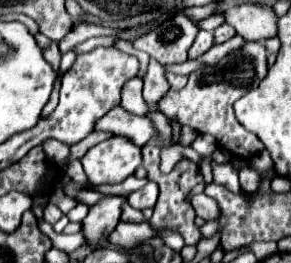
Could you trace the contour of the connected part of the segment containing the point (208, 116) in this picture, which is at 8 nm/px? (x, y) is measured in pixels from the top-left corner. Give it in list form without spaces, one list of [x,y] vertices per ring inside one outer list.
[[[246,42],[242,48],[228,54],[216,66],[204,66],[204,68],[194,70],[188,76],[188,84],[182,90],[170,90],[158,102],[158,106],[166,116],[176,118],[180,124],[190,126],[196,132],[212,134],[216,138],[218,146],[228,150],[232,156],[242,158],[242,160],[250,160],[260,150],[264,150],[264,146],[256,136],[252,136],[248,130],[244,130],[238,124],[232,106],[248,90],[256,88],[260,84],[260,80],[266,76],[266,72],[268,72],[268,66],[266,66],[264,44],[262,42]]]

